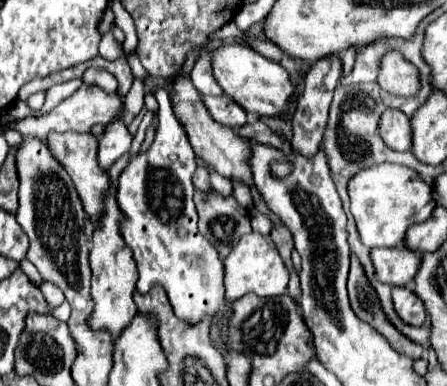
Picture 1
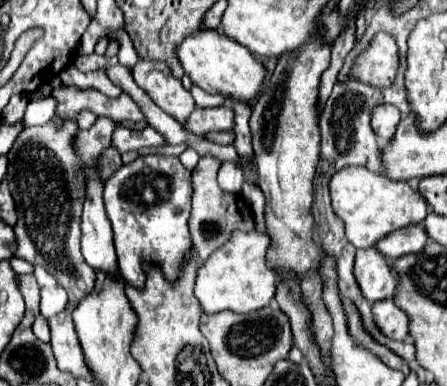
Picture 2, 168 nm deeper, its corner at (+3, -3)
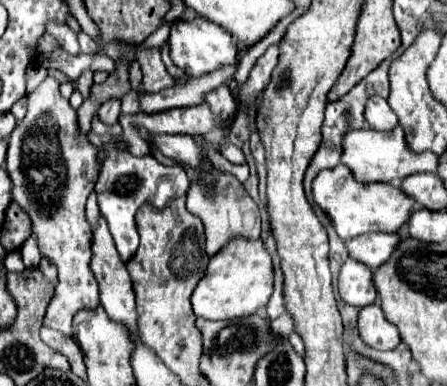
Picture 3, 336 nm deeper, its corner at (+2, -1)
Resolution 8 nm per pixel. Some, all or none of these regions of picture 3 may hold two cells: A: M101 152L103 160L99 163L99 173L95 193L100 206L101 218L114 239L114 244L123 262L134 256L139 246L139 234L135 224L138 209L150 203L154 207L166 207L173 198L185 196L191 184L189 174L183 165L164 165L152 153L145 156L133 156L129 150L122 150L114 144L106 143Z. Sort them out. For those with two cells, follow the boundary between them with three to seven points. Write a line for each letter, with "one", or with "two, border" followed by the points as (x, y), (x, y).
A: one

